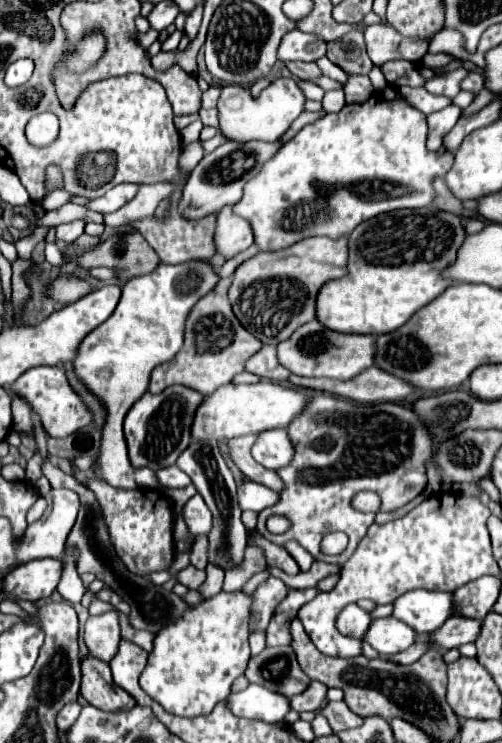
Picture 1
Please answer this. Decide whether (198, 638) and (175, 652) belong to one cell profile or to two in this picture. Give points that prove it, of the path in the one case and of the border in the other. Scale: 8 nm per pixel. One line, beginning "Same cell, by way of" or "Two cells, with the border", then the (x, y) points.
Same cell, by way of (188, 647)

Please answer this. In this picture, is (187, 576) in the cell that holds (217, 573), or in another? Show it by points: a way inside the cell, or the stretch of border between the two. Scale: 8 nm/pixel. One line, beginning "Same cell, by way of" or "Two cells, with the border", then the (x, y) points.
Two cells, with the border (199, 589), (201, 587), (201, 584), (203, 584), (203, 582), (206, 580), (206, 570)

